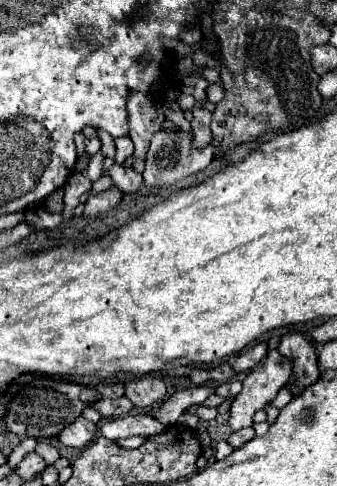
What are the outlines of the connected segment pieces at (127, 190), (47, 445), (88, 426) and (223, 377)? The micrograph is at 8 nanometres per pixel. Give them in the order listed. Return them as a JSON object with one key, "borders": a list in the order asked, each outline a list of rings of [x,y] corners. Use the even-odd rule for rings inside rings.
{"borders":[[[[114,164],[108,170],[112,182],[116,188],[120,188],[124,194],[132,194],[142,186],[142,176],[130,168],[124,168],[122,164]]],[[[40,440],[38,446],[36,446],[36,452],[44,458],[46,464],[52,464],[54,460],[60,458],[60,450],[52,442],[48,442],[48,440]]],[[[82,416],[82,418],[78,418],[76,422],[68,424],[68,426],[60,432],[58,440],[60,440],[64,446],[70,446],[70,448],[84,448],[84,446],[88,446],[88,444],[96,438],[96,432],[98,432],[98,424],[88,422],[88,420]]],[[[224,362],[224,364],[220,364],[220,366],[214,366],[214,368],[210,368],[208,370],[210,372],[210,378],[212,380],[216,380],[216,382],[226,382],[226,380],[230,380],[236,372]]]]}

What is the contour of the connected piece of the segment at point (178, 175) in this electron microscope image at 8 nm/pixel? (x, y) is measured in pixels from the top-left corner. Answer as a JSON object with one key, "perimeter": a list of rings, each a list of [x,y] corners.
{"perimeter":[[[158,130],[152,140],[150,140],[150,148],[148,148],[148,154],[156,154],[150,162],[146,162],[146,170],[144,170],[144,182],[146,186],[164,186],[164,184],[174,184],[182,178],[188,178],[188,176],[194,176],[196,172],[204,170],[208,164],[210,164],[210,156],[214,158],[214,146],[208,146],[204,150],[194,150],[190,146],[190,140],[192,140],[192,134],[186,134],[182,130],[174,130],[174,132],[164,132],[164,130]]]}

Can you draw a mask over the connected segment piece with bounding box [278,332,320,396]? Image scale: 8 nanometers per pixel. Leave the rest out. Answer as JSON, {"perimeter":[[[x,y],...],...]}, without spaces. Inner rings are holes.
{"perimeter":[[[286,332],[280,340],[278,350],[280,354],[292,358],[294,362],[294,376],[292,376],[294,396],[318,380],[320,368],[316,356],[316,342],[306,338],[302,332]]]}

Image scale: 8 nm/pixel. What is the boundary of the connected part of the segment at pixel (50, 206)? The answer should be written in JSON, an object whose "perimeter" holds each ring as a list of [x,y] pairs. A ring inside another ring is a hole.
{"perimeter":[[[61,188],[52,193],[45,200],[45,208],[50,213],[60,213],[64,208],[63,203],[64,190]]]}

